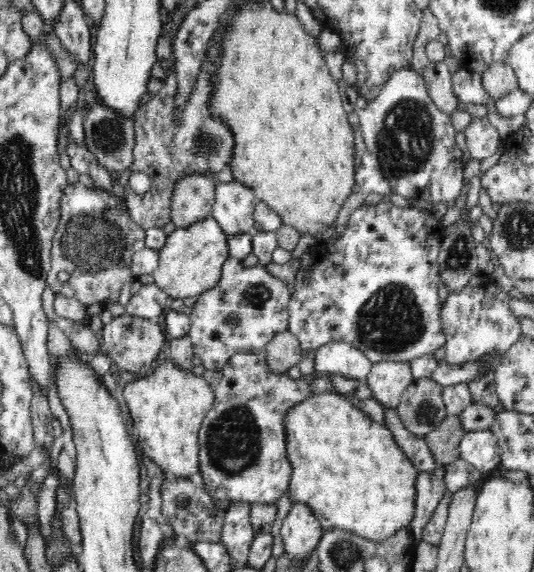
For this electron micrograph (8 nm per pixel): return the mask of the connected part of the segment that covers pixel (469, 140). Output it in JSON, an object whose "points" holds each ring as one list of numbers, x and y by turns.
{"points":[[474,117,464,134,470,157,480,161,491,157,500,145,499,133,487,118]]}

